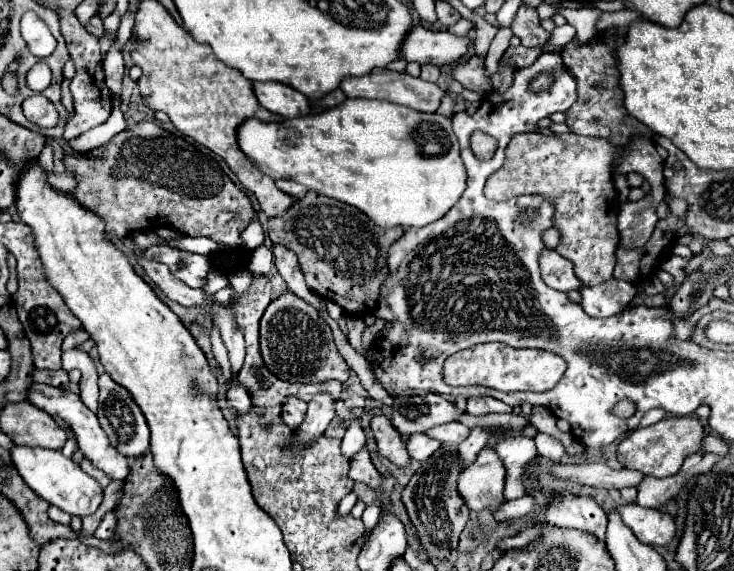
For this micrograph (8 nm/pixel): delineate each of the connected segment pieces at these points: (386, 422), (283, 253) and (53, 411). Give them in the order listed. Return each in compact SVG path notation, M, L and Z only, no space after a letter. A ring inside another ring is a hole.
M375 415L375 417L371 419L371 429L373 429L373 435L375 435L375 439L377 439L379 453L381 453L383 457L387 457L387 459L389 459L393 465L397 465L397 467L409 467L409 465L411 465L409 453L405 451L403 437L401 437L399 431L393 427L391 417Z
M273 245L271 251L273 251L273 257L275 257L277 271L281 273L281 277L283 277L285 283L289 285L289 289L291 289L297 297L301 297L303 301L311 303L313 307L323 307L323 305L317 305L317 303L319 303L317 295L307 287L305 277L303 277L301 269L299 269L297 255L295 255L293 251L289 251L287 247L283 247L283 245Z
M33 381L33 383L27 387L27 401L33 403L35 407L43 409L43 411L49 413L49 415L61 417L61 419L73 429L73 433L75 433L75 437L77 437L77 443L79 443L79 449L85 453L85 457L87 457L95 467L99 467L101 471L105 471L111 479L123 481L123 479L127 477L127 473L129 473L129 461L127 461L121 453L117 453L115 447L109 445L105 431L101 431L101 425L97 423L97 415L91 413L91 411L83 405L83 401L79 399L79 395L75 395L75 393L71 393L71 391L67 391L67 389L61 389L61 387L51 387L51 385L43 385L43 383L35 383L35 381Z

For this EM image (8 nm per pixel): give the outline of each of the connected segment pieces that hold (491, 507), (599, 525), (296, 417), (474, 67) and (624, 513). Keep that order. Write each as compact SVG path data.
M483 447L483 451L479 451L477 459L459 475L459 481L457 481L457 489L461 491L467 507L471 511L491 511L491 513L497 513L503 503L507 501L503 497L503 489L505 489L505 467L503 467L503 461L499 459L499 455L491 449L491 447Z
M565 495L561 499L553 499L545 511L545 517L557 527L587 531L599 541L605 541L605 511L591 497Z
M287 397L285 403L283 403L283 409L281 409L281 419L287 427L297 427L297 423L301 423L301 419L305 417L305 411L307 411L307 403L297 399L297 397Z
M473 55L465 63L453 65L451 75L463 87L473 89L475 93L489 93L489 91L493 91L493 87L489 83L489 77L485 75L485 67L483 67L483 59L481 57Z
M623 505L619 511L627 527L631 527L635 537L645 545L661 547L669 545L675 539L677 525L669 513L645 509L639 505Z

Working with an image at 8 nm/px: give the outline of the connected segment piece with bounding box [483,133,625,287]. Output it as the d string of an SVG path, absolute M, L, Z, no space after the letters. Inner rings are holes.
M521 133L513 135L505 151L505 163L485 183L485 197L491 201L507 201L523 193L539 193L555 203L555 229L561 231L563 239L555 247L557 253L567 257L575 265L575 275L585 287L601 285L613 277L615 249L619 243L617 231L617 193L613 189L613 169L617 157L625 153L625 147L617 147L607 139L583 137L577 133L567 135L543 135L543 133Z

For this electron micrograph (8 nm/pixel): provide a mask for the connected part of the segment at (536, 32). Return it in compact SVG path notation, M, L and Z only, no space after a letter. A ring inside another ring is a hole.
M521 5L513 25L511 25L513 35L517 35L521 39L521 45L527 47L539 47L541 43L545 43L545 39L549 39L549 33L541 27L541 21L537 17L537 11L533 7L525 7Z

